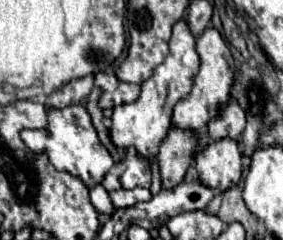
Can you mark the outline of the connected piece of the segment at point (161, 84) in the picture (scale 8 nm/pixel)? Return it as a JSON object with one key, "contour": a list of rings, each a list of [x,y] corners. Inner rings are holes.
{"contour":[[[180,19],[174,29],[172,29],[172,37],[170,37],[170,53],[166,57],[166,61],[162,65],[158,65],[154,69],[154,73],[142,83],[142,91],[140,97],[132,103],[124,103],[114,107],[114,115],[112,115],[112,129],[110,129],[110,137],[112,143],[116,147],[138,147],[138,151],[142,151],[142,155],[146,155],[152,161],[152,171],[154,171],[154,182],[150,186],[153,195],[158,194],[161,189],[161,179],[158,177],[158,165],[156,165],[156,153],[158,153],[158,143],[166,137],[166,131],[170,131],[172,127],[172,109],[178,103],[178,99],[182,99],[182,95],[188,95],[192,89],[192,81],[194,75],[198,73],[200,67],[200,57],[196,53],[196,37],[192,35],[188,21]]]}

